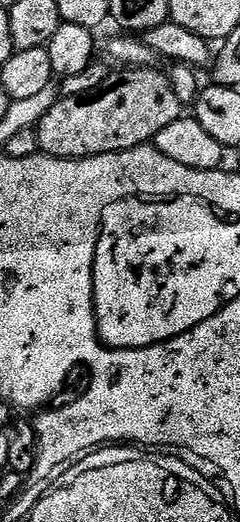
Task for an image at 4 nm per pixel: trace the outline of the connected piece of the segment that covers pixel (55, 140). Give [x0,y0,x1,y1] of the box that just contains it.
[39,68,185,158]

